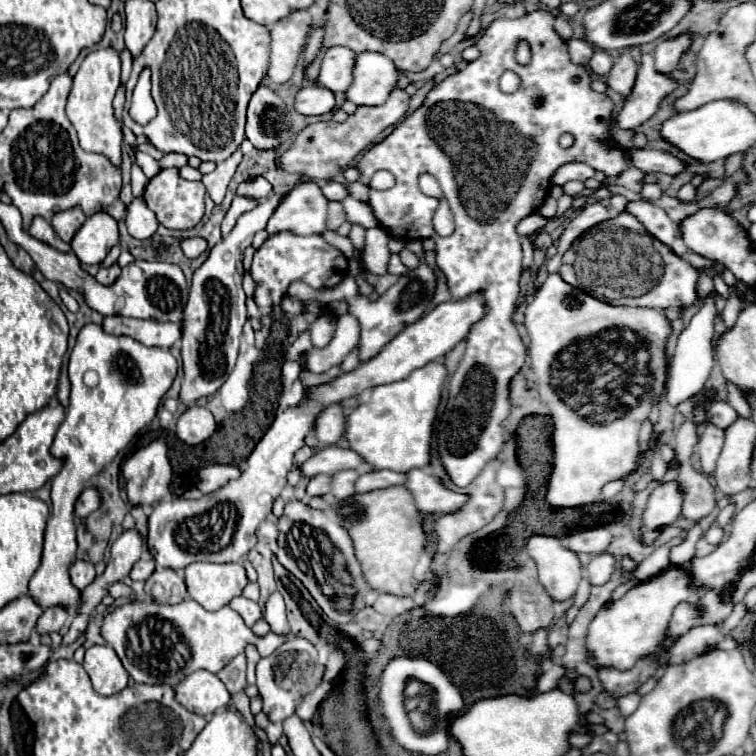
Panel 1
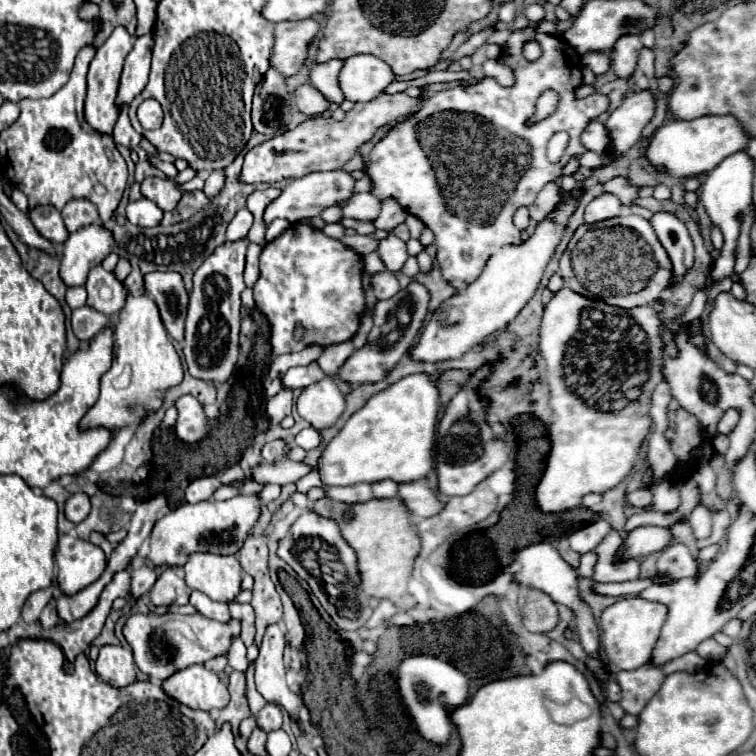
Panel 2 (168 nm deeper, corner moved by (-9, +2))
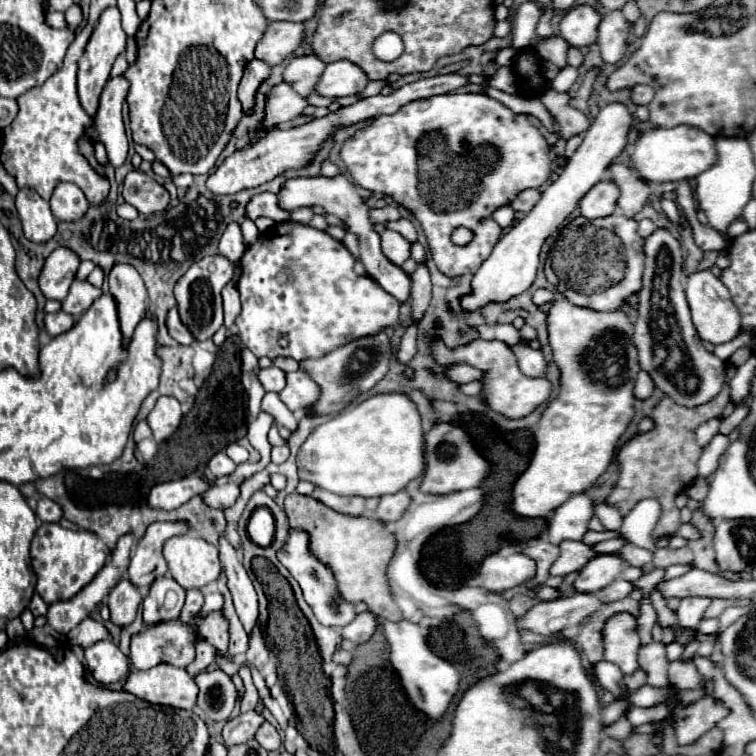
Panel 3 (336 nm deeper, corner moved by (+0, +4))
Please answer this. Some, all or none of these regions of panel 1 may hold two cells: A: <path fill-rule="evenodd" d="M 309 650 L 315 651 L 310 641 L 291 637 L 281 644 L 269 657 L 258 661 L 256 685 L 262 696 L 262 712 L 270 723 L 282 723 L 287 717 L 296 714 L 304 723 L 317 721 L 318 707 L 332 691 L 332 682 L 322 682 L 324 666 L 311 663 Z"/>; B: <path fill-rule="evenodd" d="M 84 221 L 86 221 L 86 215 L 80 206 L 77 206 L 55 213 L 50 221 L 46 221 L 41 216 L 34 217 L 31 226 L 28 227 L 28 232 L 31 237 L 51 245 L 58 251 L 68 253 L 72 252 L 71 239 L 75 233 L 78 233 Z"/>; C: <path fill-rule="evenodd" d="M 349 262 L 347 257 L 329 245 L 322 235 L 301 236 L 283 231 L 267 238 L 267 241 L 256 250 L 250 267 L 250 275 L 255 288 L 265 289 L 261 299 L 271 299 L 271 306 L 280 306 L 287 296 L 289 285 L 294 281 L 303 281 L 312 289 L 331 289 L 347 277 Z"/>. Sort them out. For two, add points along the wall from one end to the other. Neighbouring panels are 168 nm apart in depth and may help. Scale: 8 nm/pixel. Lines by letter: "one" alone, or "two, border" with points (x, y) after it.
A: two, border (322, 683), (296, 703), (295, 713)
B: two, border (50, 221), (54, 232), (62, 240), (69, 243)
C: one

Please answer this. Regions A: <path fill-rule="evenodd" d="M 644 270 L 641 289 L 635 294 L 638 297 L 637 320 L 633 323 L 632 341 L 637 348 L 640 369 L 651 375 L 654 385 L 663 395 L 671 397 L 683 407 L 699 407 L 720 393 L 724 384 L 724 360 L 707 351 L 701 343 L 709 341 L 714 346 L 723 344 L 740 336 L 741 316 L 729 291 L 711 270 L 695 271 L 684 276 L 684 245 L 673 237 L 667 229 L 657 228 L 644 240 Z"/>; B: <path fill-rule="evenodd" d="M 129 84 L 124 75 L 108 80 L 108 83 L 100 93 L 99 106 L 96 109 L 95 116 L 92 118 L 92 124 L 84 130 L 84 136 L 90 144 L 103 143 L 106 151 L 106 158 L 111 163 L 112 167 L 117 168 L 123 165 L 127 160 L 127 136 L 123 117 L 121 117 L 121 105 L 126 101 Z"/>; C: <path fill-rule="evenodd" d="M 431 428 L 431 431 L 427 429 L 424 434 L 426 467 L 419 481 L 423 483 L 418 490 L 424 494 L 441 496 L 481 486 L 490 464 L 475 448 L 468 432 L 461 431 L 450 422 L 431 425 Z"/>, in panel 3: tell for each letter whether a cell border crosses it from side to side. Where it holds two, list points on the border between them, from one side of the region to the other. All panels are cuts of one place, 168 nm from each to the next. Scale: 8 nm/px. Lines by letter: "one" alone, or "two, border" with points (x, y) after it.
A: two, border (685, 277), (683, 295), (690, 312), (691, 324), (702, 339)
B: one
C: one

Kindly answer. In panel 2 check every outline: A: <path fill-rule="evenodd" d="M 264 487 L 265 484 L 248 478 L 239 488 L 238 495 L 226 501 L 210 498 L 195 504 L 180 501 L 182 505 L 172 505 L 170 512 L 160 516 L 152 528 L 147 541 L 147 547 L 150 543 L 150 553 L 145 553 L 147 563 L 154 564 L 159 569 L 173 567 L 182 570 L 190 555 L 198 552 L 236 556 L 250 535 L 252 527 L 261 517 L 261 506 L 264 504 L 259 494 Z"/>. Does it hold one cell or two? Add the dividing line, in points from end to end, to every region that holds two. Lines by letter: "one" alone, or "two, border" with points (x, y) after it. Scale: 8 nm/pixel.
A: one

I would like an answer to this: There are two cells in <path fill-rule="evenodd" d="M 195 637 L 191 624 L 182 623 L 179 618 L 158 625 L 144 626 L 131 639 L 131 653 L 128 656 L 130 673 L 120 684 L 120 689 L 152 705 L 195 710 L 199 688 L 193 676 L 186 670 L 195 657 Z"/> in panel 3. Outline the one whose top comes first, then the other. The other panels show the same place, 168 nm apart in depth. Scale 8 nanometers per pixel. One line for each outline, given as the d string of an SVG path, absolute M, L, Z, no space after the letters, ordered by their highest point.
M179 618L158 625L144 626L143 630L131 639L131 653L128 656L131 667L141 671L152 669L160 664L186 668L195 657L195 637L191 624L182 623Z
M169 664L156 665L145 671L131 667L120 689L152 705L186 710L195 710L199 691L186 668Z

